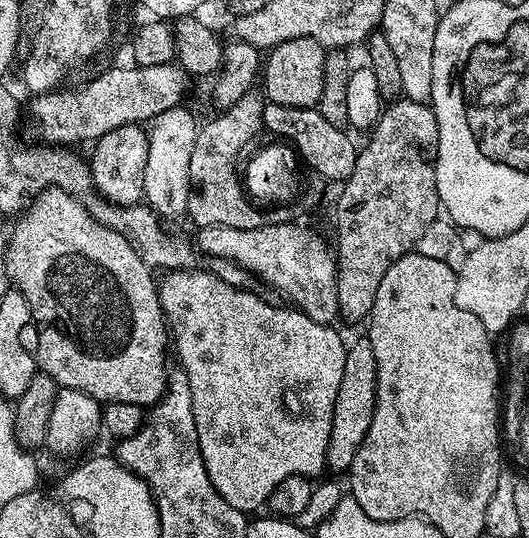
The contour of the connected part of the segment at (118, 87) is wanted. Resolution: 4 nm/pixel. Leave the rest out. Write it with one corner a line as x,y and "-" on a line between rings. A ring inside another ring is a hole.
178,62
161,66
130,66
111,68
100,75
92,75
93,83
79,95
40,95
35,104
35,116
44,124
43,132
52,136
59,146
73,146
77,140
94,142
109,130
126,124
142,125
154,120
157,114
176,107
187,92
187,73
-
144,120
144,121
143,121

